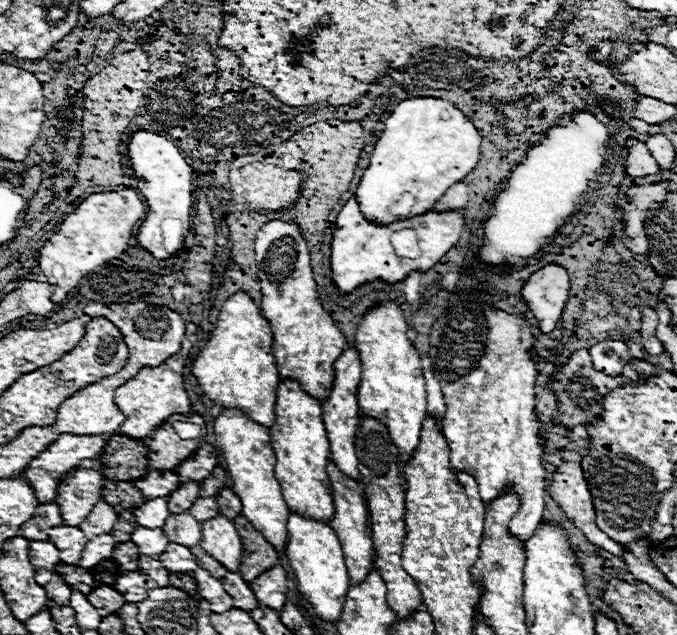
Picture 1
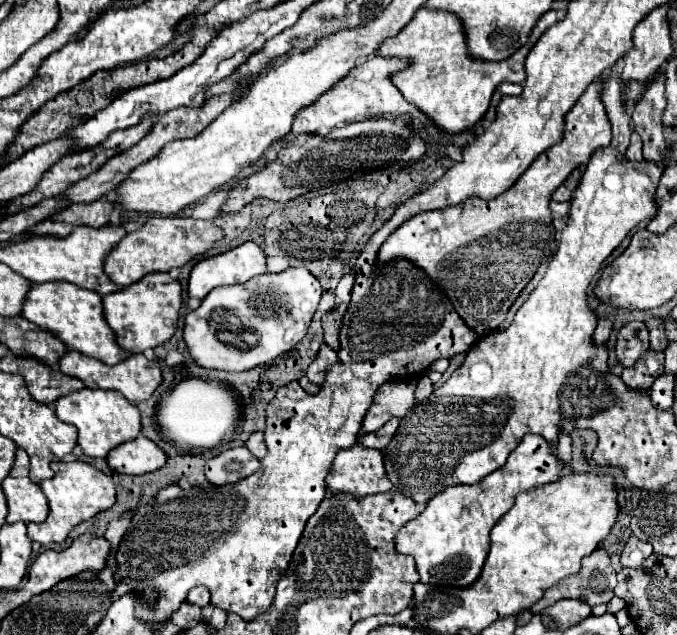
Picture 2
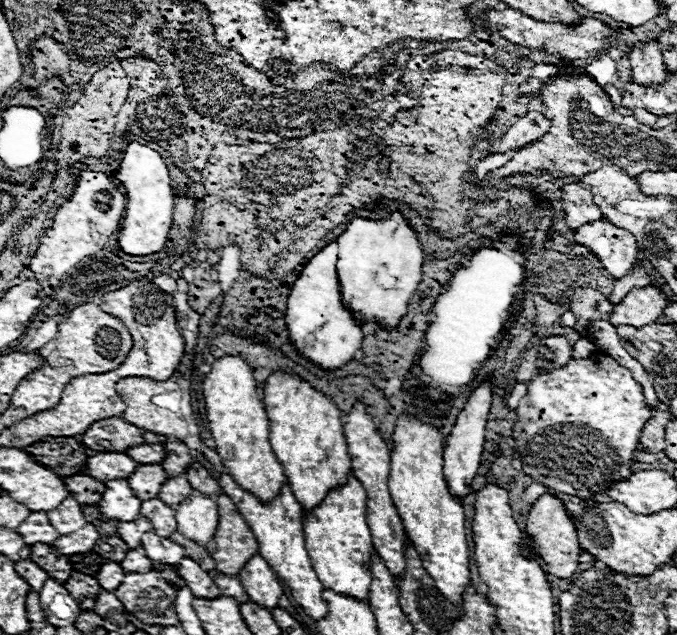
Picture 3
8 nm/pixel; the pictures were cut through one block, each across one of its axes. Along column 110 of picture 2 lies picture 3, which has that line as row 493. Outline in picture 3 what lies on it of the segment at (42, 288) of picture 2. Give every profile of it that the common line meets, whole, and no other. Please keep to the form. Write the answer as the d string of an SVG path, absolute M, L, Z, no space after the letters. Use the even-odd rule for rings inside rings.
M352 474L348 484L334 488L318 508L304 514L304 536L320 582L334 592L356 596L356 600L368 600L368 588L372 582L370 558L374 548L366 522L366 492Z

